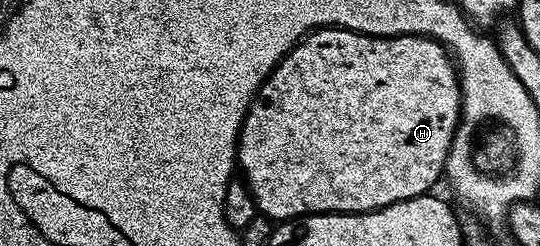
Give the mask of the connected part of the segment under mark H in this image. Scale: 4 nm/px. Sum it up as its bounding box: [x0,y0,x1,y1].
[237,28,460,222]

